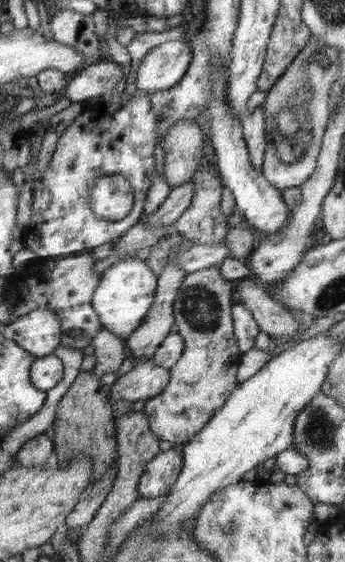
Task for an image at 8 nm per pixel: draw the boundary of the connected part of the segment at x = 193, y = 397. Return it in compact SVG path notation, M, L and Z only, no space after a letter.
M220 263L206 267L193 273L187 273L183 286L180 287L174 303L174 315L177 324L177 334L184 341L184 348L177 363L170 367L171 381L168 386L153 399L146 400L142 412L147 416L151 431L160 439L173 444L184 444L191 441L196 434L211 421L218 409L222 409L226 399L238 386L236 378L237 367L241 360L238 341L234 334L231 306L233 293L231 282L222 278Z

